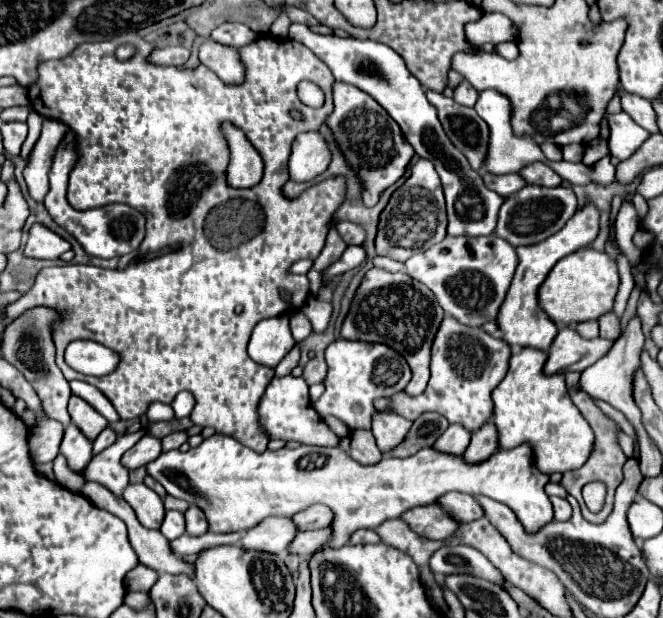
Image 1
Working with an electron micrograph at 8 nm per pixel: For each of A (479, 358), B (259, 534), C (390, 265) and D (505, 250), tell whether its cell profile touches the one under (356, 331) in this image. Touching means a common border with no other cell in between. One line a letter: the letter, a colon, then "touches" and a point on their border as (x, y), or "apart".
A: touches (429, 364)
B: apart
C: touches (388, 271)
D: touches (428, 288)

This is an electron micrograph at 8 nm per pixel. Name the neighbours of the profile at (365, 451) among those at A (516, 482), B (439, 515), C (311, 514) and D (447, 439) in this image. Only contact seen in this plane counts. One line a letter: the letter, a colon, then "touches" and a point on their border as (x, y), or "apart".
A: touches (362, 463)
B: apart
C: apart
D: apart

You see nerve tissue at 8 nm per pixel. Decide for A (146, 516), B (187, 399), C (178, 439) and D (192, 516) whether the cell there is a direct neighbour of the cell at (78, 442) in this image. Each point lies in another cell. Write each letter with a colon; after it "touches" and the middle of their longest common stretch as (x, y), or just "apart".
A: apart
B: apart
C: apart
D: apart

